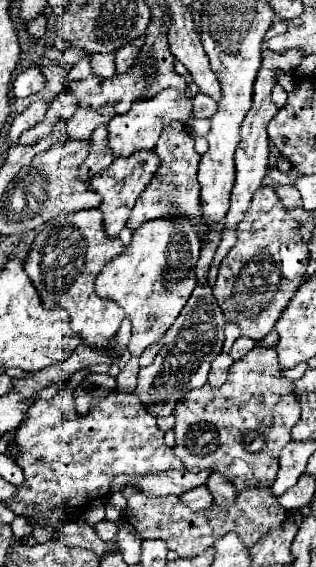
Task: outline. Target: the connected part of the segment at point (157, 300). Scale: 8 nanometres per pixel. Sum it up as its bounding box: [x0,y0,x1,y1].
[96,217,200,393]

